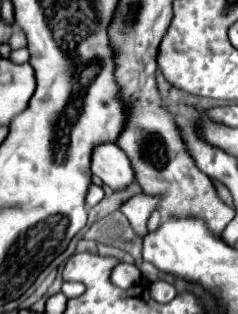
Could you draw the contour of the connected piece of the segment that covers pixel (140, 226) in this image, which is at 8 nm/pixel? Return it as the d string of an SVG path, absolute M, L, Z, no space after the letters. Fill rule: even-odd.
M140 194L140 196L134 196L132 200L128 200L128 202L120 208L120 212L128 218L130 226L134 228L134 232L136 232L140 238L144 238L144 236L148 234L146 224L148 224L150 214L152 214L154 208L156 208L156 202L158 202L156 198L146 196L146 194Z

